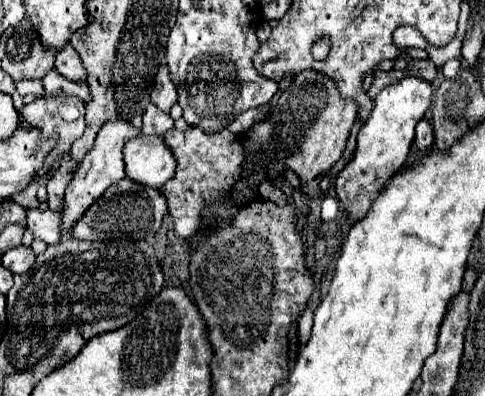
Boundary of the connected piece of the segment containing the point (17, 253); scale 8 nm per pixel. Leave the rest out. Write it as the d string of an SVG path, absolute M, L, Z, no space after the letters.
M25 245L13 247L13 249L9 249L9 251L1 257L1 265L7 267L7 269L9 269L11 273L15 273L15 275L29 271L29 269L33 267L33 263L35 263L35 253L33 253L29 247L25 247Z

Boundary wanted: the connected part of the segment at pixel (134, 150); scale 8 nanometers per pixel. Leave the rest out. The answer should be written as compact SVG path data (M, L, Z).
M139 135L123 149L127 177L145 187L161 189L175 173L175 159L165 141L157 135Z

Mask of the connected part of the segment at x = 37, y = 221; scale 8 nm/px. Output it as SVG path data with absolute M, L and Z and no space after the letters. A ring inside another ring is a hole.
M25 209L25 211L27 211L27 229L35 235L35 239L45 241L47 245L59 243L63 211L41 211L41 209Z

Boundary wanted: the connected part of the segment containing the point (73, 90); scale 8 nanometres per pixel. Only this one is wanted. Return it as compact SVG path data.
M51 69L43 79L43 97L59 97L59 95L75 95L83 101L89 101L87 83L69 83L61 73Z

